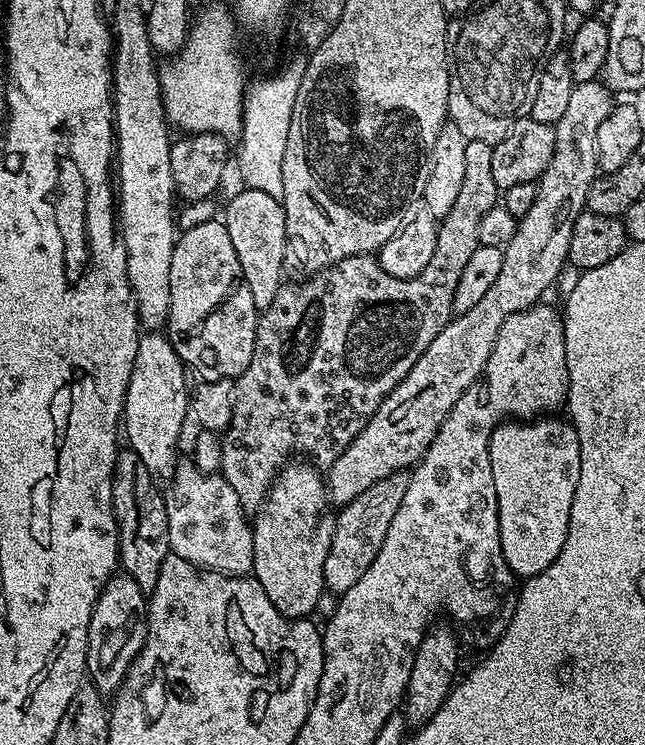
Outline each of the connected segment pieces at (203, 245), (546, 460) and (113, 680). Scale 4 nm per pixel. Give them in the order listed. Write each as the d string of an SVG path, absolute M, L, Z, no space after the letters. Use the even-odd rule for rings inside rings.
M223 219L202 222L202 226L179 233L174 254L170 258L170 310L166 335L180 355L181 362L189 369L196 364L196 280L200 274L216 276L222 272L228 272L228 278L232 278L232 286L228 288L226 296L236 294L238 288L245 288L242 265L238 262L238 254L234 254L234 242L230 242Z
M552 418L501 423L492 432L492 441L488 447L498 502L502 554L510 566L513 577L516 578L536 576L542 570L546 570L546 566L550 566L550 562L558 558L568 537L570 506L574 502L580 473L580 443L576 428L571 422L567 419L548 419Z
M127 574L113 575L104 585L88 627L87 675L91 684L105 694L115 694L128 676L130 666L142 650L148 633L148 600L134 578Z

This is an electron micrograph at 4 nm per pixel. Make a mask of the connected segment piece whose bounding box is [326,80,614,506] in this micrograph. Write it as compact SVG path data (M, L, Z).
M588 80L585 84L576 84L570 94L570 102L562 113L562 118L556 123L554 134L554 154L541 174L536 184L536 197L530 210L519 217L516 233L510 242L504 245L502 258L502 271L498 278L494 278L494 286L486 290L486 294L470 310L453 315L444 328L426 346L426 350L416 359L414 366L394 386L394 390L378 406L378 410L368 419L368 425L358 433L350 446L340 453L326 472L326 491L329 501L333 505L343 506L351 502L362 490L374 486L382 478L394 472L408 470L419 461L420 457L430 446L430 442L438 434L442 422L448 417L448 411L458 402L464 391L477 383L483 377L484 367L494 350L494 342L498 342L498 330L502 330L502 322L510 318L510 314L524 312L533 307L536 300L556 279L560 271L568 264L568 251L570 250L570 234L574 230L574 222L585 211L588 203L588 191L596 180L598 169L596 166L596 135L602 118L606 118L614 107L614 96L603 83Z

